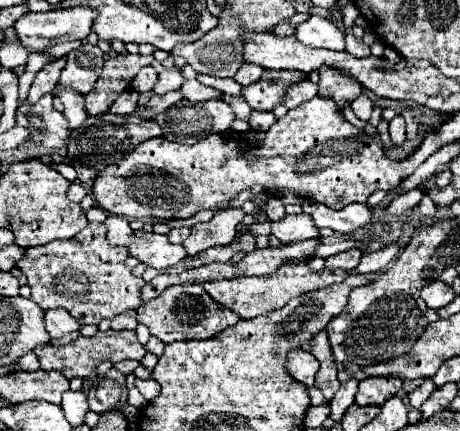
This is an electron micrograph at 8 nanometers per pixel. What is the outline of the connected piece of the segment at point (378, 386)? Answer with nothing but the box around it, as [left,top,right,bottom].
[355,376,401,406]

